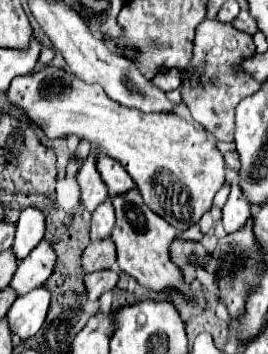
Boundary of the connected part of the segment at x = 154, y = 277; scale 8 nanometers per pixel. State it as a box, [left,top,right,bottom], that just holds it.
[109,189,191,297]

